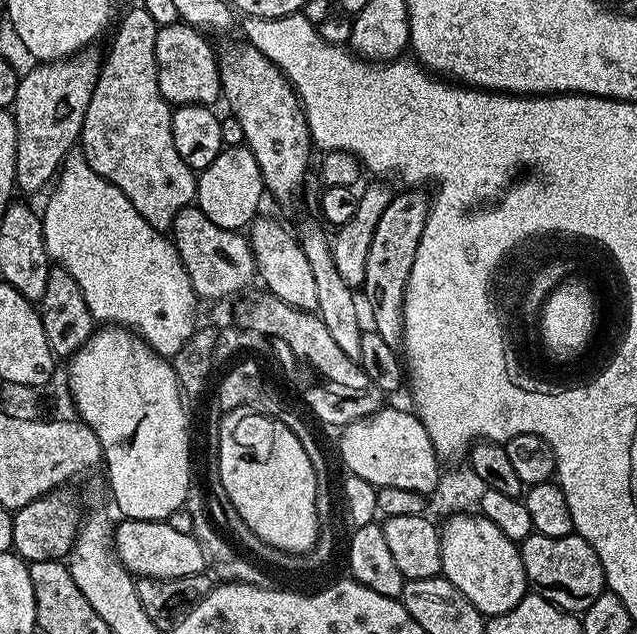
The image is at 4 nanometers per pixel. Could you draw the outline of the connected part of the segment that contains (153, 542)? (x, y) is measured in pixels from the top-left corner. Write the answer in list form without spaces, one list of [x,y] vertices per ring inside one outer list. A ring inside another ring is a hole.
[[[123,519],[114,526],[113,548],[121,563],[136,578],[194,577],[208,568],[206,551],[192,532],[177,531],[167,521],[132,521]]]

